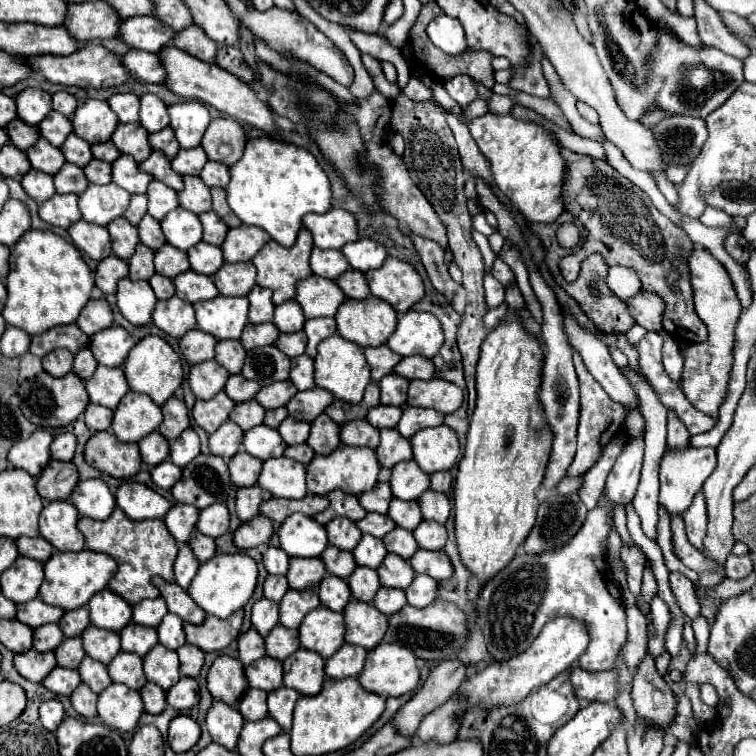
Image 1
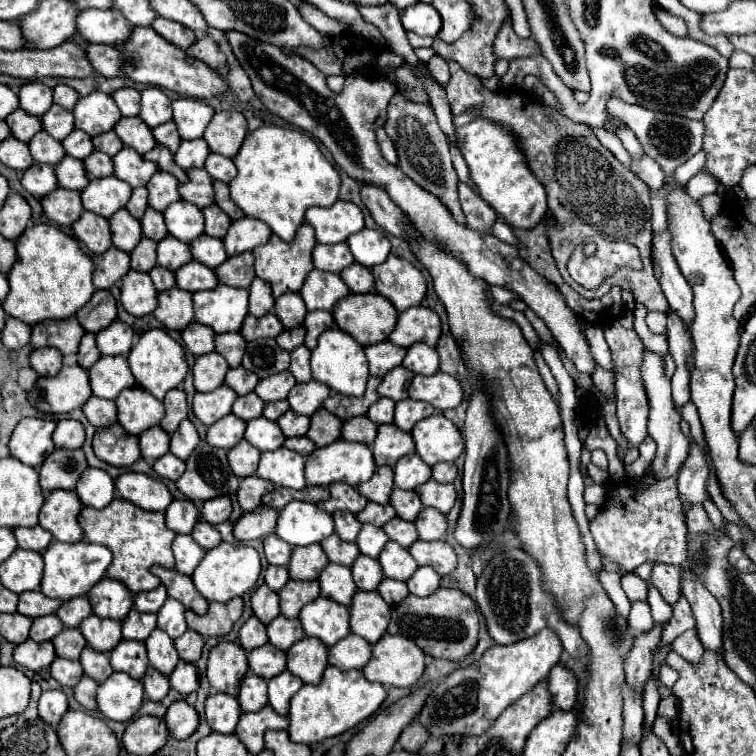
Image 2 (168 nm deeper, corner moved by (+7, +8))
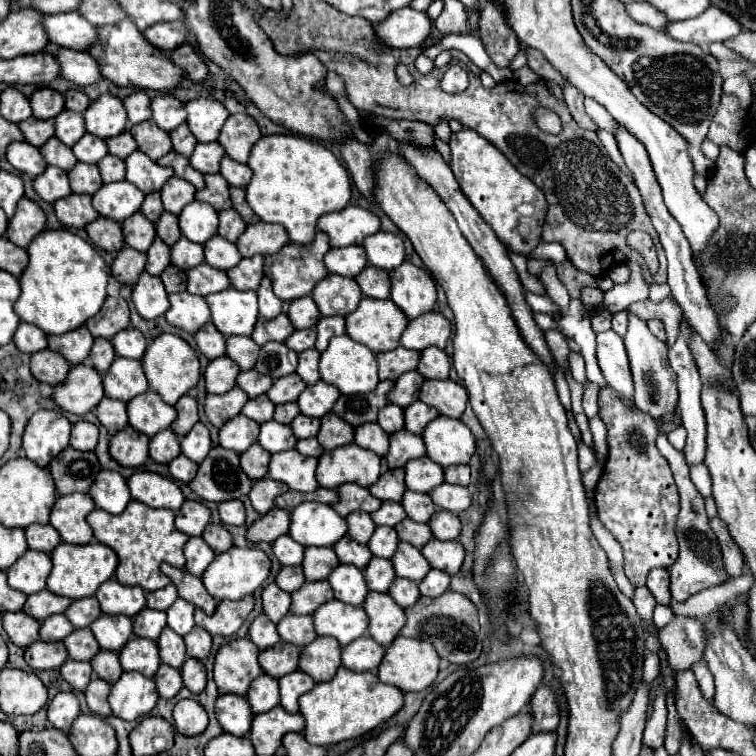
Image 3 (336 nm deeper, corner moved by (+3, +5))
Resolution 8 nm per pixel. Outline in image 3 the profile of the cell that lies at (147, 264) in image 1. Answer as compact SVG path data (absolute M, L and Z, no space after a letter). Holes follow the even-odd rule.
M155 238L155 242L151 244L151 248L147 252L147 266L145 266L145 270L151 276L161 276L161 272L169 264L171 264L171 248L167 248L161 238Z

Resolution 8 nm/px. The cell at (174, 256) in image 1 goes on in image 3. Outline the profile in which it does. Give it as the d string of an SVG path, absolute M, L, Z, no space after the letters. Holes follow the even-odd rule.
M181 236L179 242L171 246L171 264L179 266L181 270L191 270L193 266L199 266L203 260L203 246L197 242L191 242Z

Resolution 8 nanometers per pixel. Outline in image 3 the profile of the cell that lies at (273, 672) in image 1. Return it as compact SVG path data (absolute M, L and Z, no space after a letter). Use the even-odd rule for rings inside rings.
M277 644L259 654L259 664L269 676L281 678L299 668L299 654L301 654L301 648L295 644L287 644L287 650L283 644Z

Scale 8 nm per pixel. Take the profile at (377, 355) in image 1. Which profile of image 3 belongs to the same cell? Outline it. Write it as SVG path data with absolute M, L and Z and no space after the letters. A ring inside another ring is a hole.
M399 346L391 352L377 354L379 378L381 380L397 380L401 374L415 370L419 364L419 358L421 358L421 354L417 350L407 350L403 346Z

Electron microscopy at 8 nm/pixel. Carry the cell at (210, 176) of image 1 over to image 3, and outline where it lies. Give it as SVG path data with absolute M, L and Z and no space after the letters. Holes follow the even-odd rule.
M225 156L221 160L221 176L231 184L231 186L239 186L245 188L247 182L251 182L251 168L247 164L239 164L233 158Z

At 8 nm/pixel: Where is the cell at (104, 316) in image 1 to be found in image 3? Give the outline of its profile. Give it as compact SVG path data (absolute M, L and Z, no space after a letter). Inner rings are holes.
M107 298L99 314L87 320L87 328L95 338L111 340L119 330L125 330L129 324L129 306L125 298Z

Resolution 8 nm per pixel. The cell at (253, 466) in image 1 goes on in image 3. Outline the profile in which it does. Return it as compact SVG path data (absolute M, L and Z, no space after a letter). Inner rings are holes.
M253 444L241 454L241 468L251 480L261 480L267 476L267 466L269 466L271 454L263 450L259 444Z

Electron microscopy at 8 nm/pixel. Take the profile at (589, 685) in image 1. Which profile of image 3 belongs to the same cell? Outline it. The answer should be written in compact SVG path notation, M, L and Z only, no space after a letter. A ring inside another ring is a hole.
M539 686L529 700L529 714L533 716L533 734L553 732L559 724L559 708L555 694L547 686Z

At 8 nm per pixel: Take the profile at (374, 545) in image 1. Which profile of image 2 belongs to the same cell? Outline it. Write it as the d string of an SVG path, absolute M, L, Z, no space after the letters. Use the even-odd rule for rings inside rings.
M363 525L355 543L363 555L377 559L387 541L389 541L389 537L385 535L383 529L379 529L375 525Z

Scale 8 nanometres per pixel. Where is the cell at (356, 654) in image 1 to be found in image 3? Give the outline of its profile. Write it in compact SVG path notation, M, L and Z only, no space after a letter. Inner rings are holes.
M361 636L355 642L347 644L341 652L341 660L345 668L351 668L355 672L365 670L377 670L385 656L385 648L379 646L371 636Z

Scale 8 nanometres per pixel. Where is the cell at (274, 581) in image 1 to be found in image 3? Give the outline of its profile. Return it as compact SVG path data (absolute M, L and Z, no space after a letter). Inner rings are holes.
M289 566L289 568L281 568L281 572L277 574L277 586L285 592L295 592L303 582L305 582L305 576L303 576L303 568L301 566Z

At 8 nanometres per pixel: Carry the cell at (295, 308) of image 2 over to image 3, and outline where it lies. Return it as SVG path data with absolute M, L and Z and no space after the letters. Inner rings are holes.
M303 296L299 300L293 300L287 312L289 320L293 322L295 328L313 328L319 320L319 308L315 306L311 296Z

